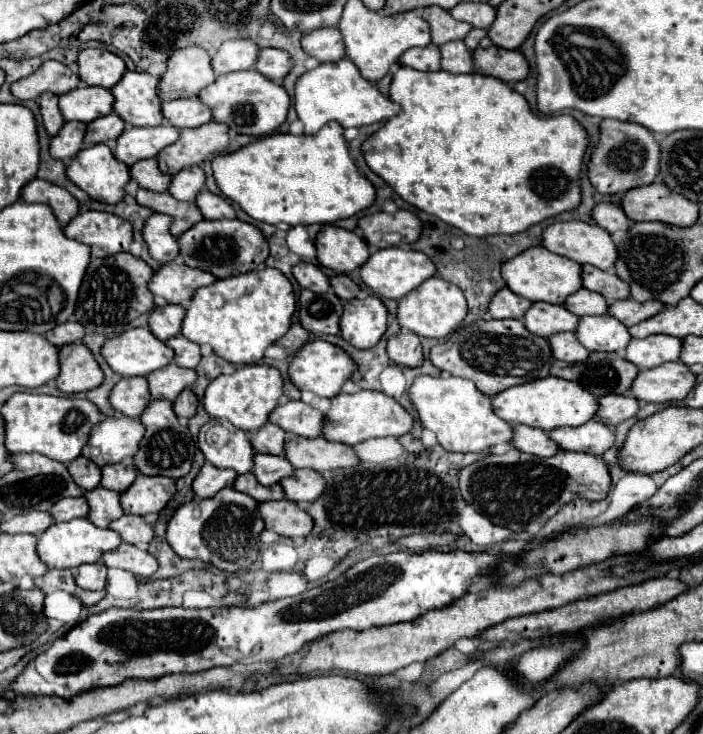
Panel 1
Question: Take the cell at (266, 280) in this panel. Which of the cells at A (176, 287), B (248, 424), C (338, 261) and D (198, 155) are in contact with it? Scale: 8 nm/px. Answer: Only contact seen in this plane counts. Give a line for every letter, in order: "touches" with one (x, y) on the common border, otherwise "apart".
A: touches (195, 292)
B: touches (249, 364)
C: apart
D: apart

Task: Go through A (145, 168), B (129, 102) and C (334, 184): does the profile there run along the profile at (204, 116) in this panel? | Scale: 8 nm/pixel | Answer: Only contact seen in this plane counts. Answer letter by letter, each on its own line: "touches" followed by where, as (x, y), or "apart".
A: apart
B: touches (161, 112)
C: apart

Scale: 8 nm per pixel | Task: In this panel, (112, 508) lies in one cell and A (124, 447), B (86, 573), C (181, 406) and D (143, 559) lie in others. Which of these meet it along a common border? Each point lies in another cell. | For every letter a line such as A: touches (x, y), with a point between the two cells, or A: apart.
A: apart
B: apart
C: apart
D: apart

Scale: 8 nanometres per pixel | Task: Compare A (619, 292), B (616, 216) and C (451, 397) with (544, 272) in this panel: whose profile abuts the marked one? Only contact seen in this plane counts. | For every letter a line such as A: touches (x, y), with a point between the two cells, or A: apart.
A: touches (580, 276)
B: apart
C: apart

